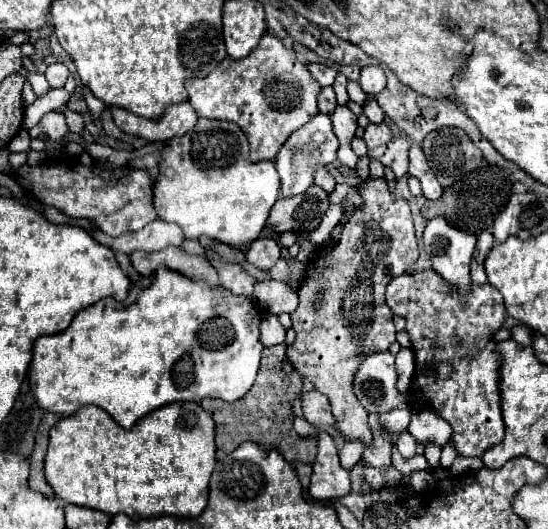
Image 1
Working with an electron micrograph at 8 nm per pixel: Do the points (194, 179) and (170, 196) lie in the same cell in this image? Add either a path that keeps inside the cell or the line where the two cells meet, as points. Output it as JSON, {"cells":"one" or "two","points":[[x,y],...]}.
{"cells":"one","points":[[181,186]]}

